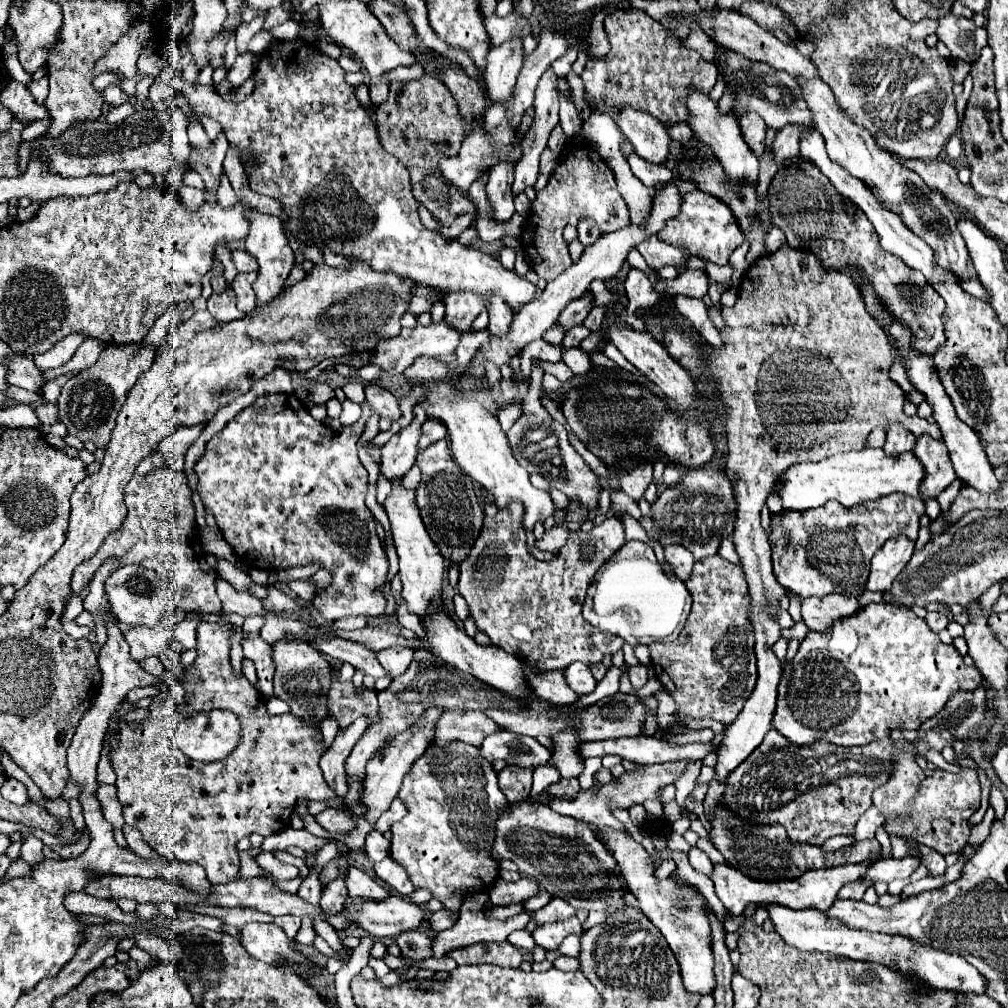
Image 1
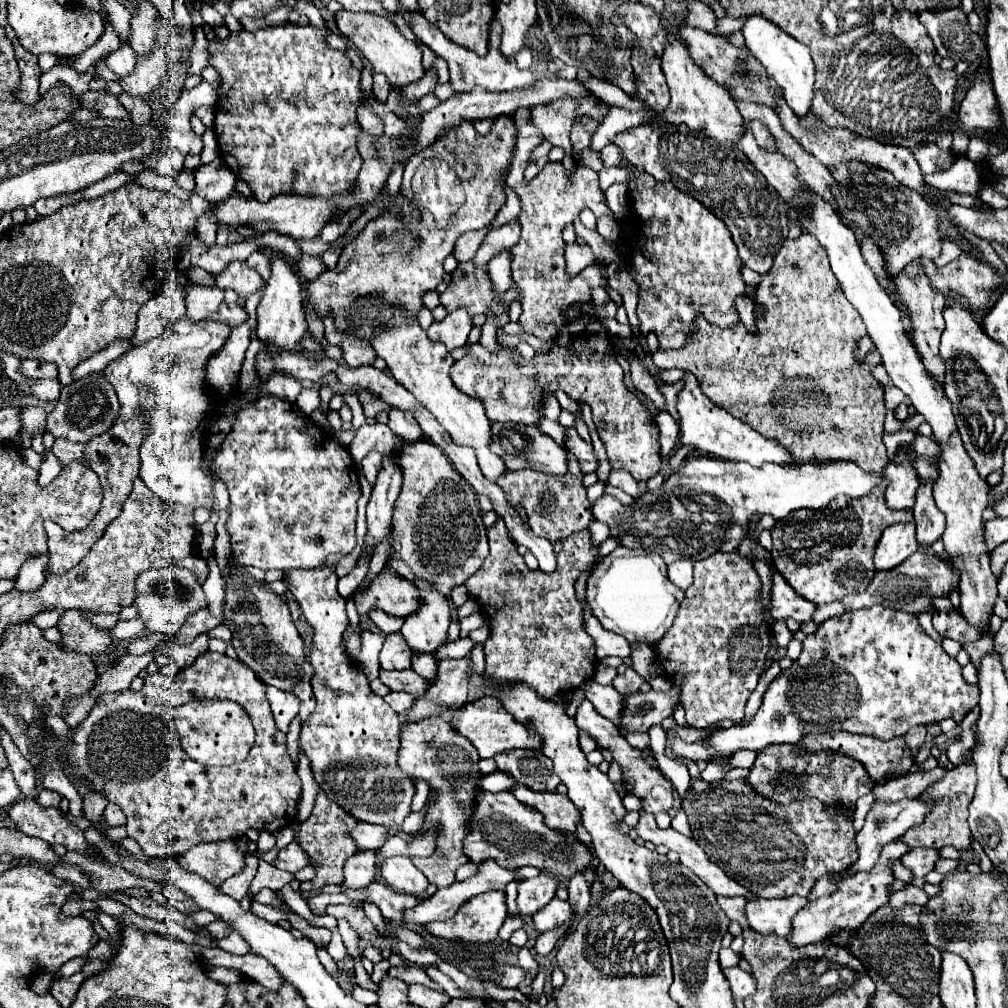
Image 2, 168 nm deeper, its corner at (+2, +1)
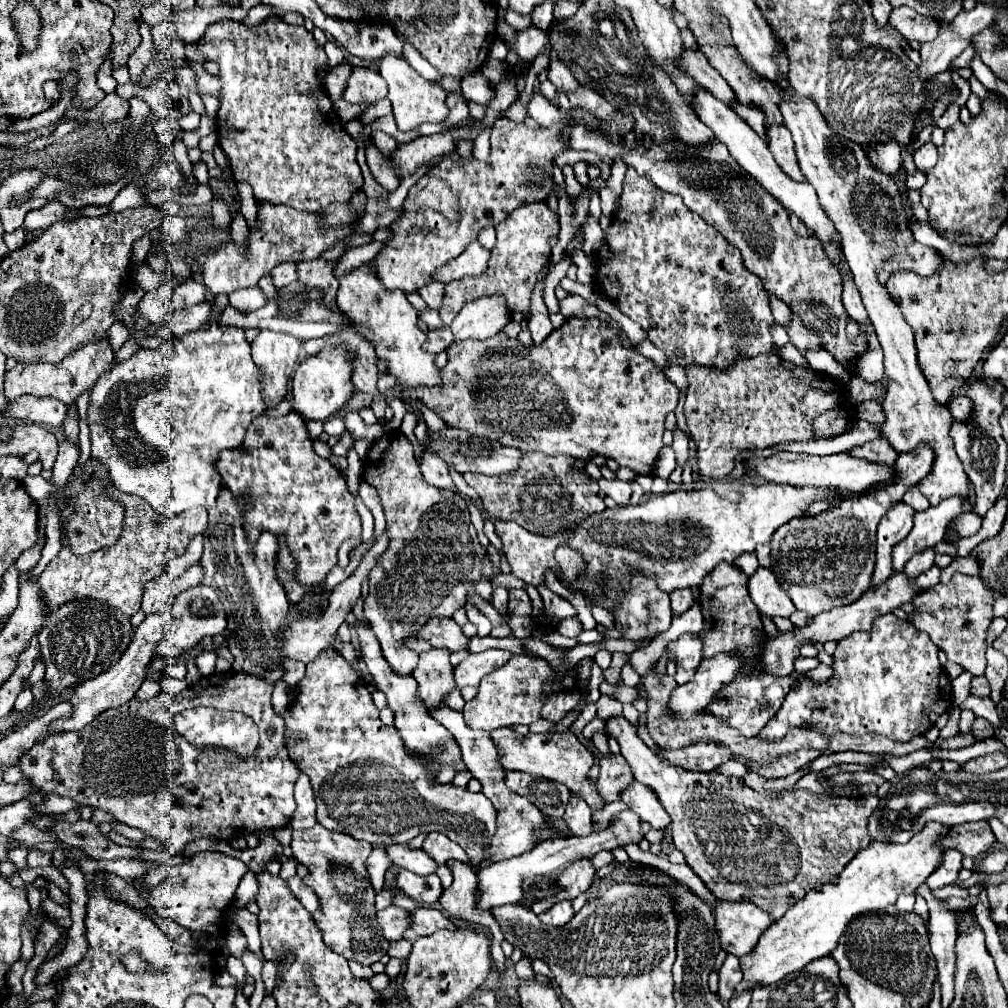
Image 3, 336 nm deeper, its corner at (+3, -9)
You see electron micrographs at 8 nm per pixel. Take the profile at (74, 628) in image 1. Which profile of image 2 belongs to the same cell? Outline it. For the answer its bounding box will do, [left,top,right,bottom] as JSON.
[33,609,61,629]

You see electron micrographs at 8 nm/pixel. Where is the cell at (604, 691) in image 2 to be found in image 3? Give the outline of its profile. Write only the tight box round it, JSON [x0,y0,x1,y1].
[606,715,878,921]

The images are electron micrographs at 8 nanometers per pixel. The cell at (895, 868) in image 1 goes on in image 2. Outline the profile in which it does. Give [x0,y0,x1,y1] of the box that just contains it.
[901,849,937,877]

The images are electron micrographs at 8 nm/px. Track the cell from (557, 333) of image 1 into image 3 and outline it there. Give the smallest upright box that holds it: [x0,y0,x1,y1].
[440,203,560,327]

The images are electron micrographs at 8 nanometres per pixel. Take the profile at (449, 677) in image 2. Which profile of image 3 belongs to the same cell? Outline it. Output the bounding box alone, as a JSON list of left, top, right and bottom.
[454,649,512,689]

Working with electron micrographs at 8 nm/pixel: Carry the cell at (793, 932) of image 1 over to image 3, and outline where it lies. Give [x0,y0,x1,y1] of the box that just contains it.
[714,899,772,957]

